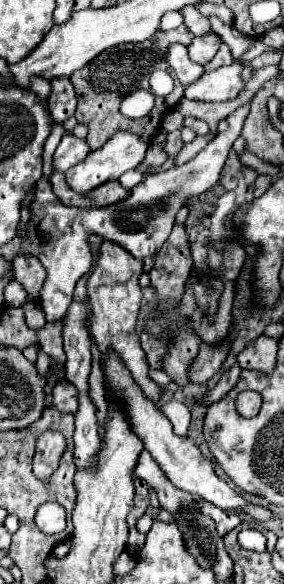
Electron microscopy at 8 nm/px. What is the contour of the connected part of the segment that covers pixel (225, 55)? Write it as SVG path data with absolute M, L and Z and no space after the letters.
M222 44L222 50L204 66L204 70L205 72L209 72L210 68L220 68L220 66L224 66L224 64L230 64L230 60L232 60L230 48L228 48L226 44Z

